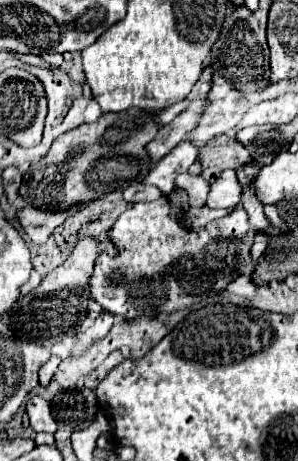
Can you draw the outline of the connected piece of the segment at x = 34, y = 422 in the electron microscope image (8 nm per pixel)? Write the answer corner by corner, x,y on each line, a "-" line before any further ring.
35,396
27,402
27,414
29,414
29,420
31,420
31,428
35,432
51,432
55,434
57,430
57,424
51,416
51,406
47,400
43,400
41,396

